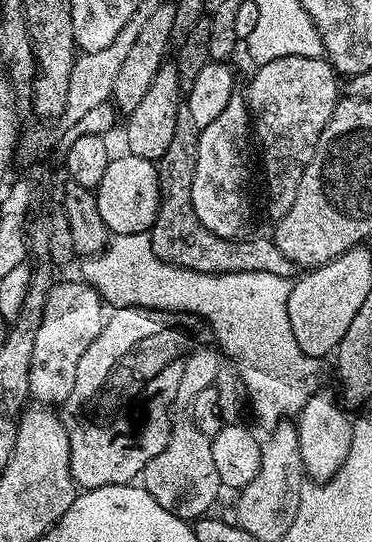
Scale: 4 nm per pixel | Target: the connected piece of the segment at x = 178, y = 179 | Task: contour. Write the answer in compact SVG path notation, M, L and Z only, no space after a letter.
M183 103L176 111L176 132L172 134L170 146L156 163L160 199L154 226L149 231L152 250L164 263L194 272L267 272L287 279L293 278L296 266L292 259L280 251L280 247L276 247L273 236L231 239L208 231L208 227L200 223L196 207L192 207L192 179L196 175L199 132L196 123L192 123L188 107Z

